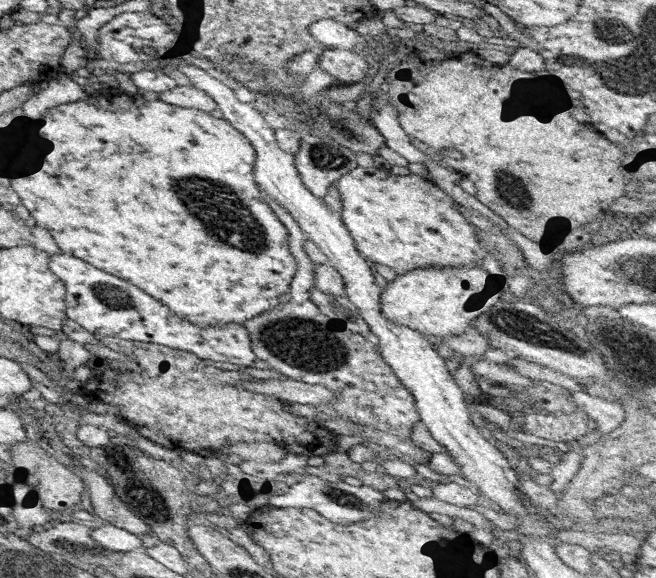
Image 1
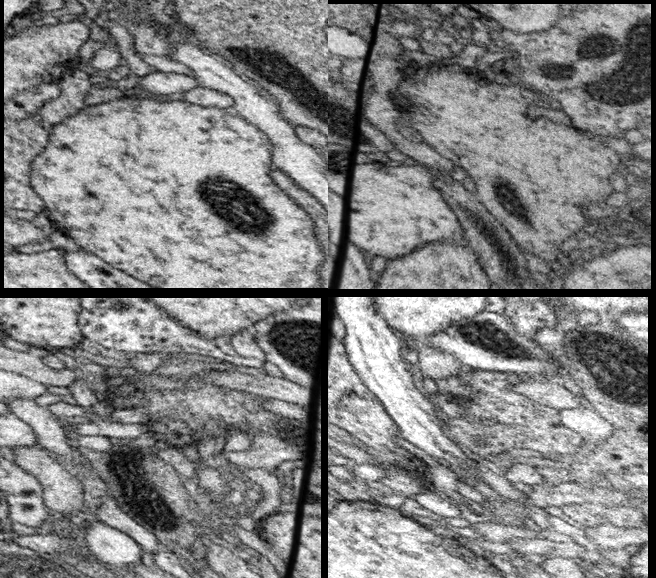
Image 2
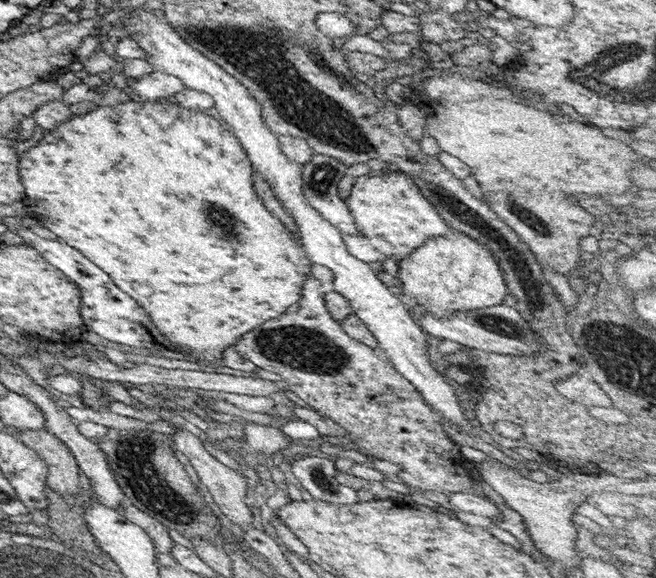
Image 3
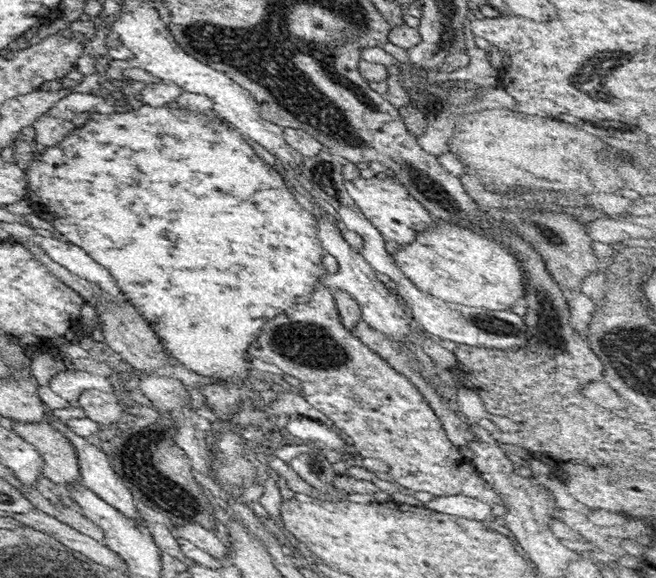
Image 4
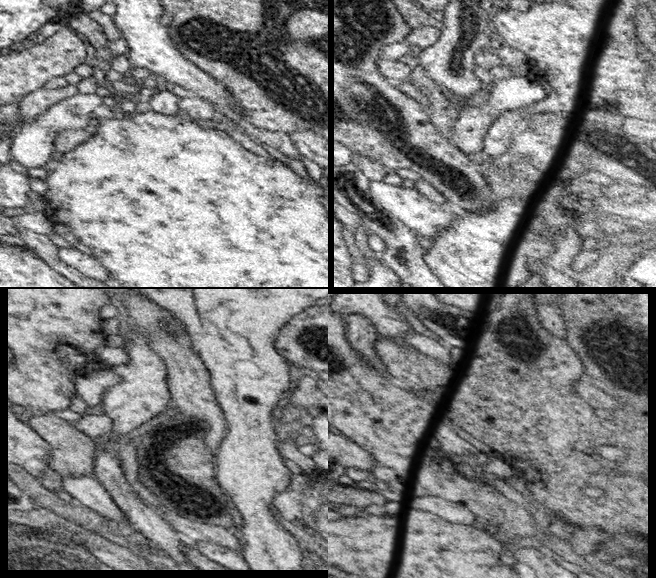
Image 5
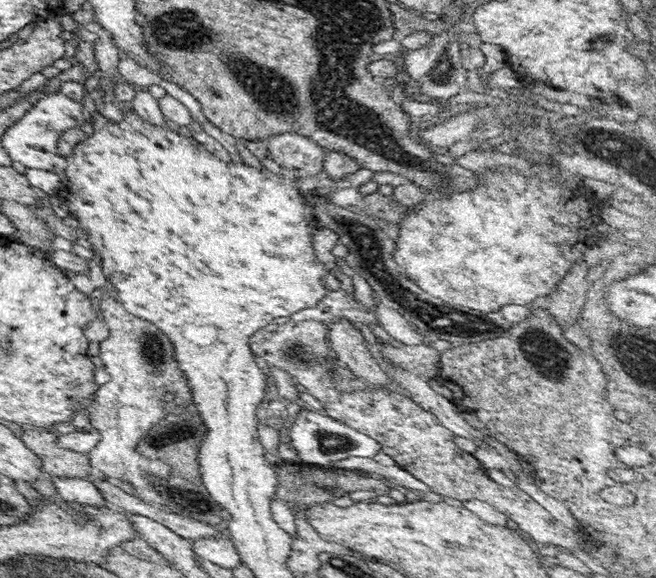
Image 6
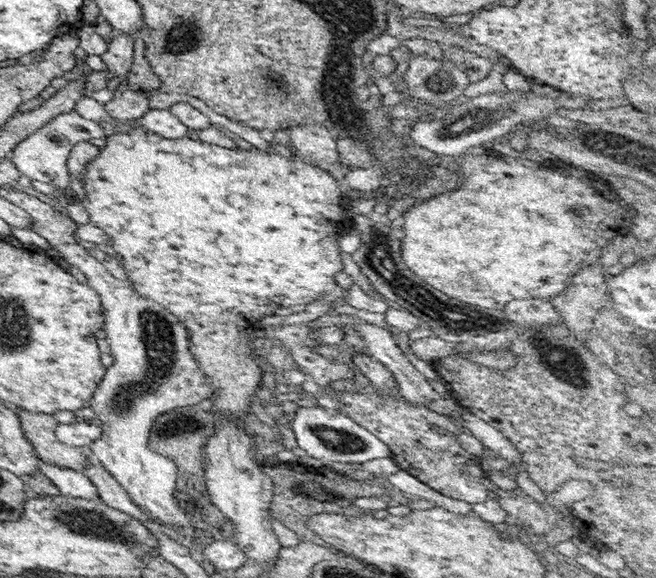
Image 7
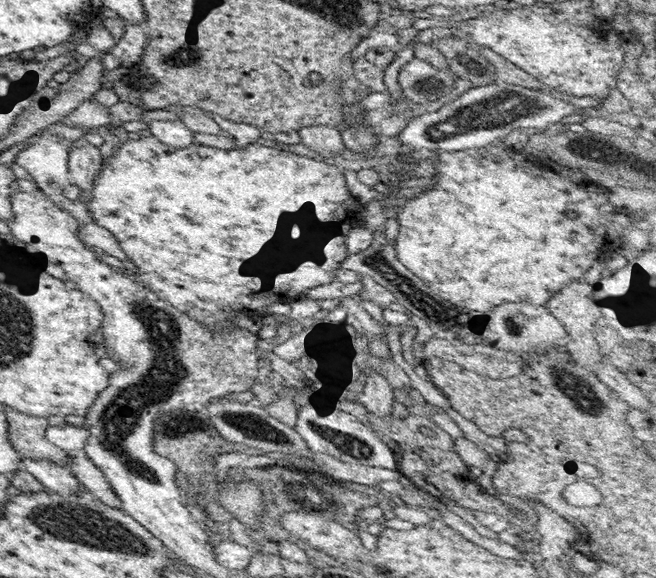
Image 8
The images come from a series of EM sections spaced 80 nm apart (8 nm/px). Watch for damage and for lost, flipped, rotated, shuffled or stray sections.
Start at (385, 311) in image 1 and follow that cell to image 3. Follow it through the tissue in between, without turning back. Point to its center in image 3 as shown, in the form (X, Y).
(450, 273)

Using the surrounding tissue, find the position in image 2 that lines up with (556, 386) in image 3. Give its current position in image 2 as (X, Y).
(538, 395)

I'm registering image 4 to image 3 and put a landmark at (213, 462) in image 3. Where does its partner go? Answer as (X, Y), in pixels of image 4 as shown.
(212, 458)

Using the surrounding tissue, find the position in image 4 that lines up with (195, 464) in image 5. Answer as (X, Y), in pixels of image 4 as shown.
(180, 464)

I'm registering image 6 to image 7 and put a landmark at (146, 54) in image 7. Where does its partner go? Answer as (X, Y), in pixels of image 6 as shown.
(134, 47)

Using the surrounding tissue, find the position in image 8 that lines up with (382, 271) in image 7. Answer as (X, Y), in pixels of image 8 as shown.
(380, 268)

